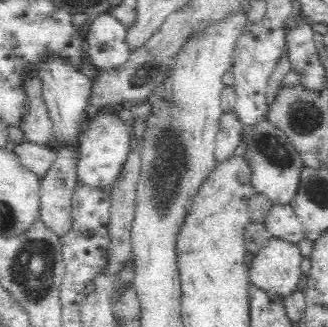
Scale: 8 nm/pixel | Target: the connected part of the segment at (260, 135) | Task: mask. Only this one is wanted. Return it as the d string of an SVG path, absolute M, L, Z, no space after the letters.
M285 55L269 78L265 113L261 113L257 117L257 121L244 125L241 139L239 139L245 143L245 153L241 155L241 159L245 160L245 164L249 166L249 177L254 194L267 197L272 204L278 205L286 205L291 202L297 192L299 169L303 167L301 156L291 144L287 134L280 127L273 125L268 116L277 92L280 90L279 85L289 72L289 64L287 64L287 56Z

